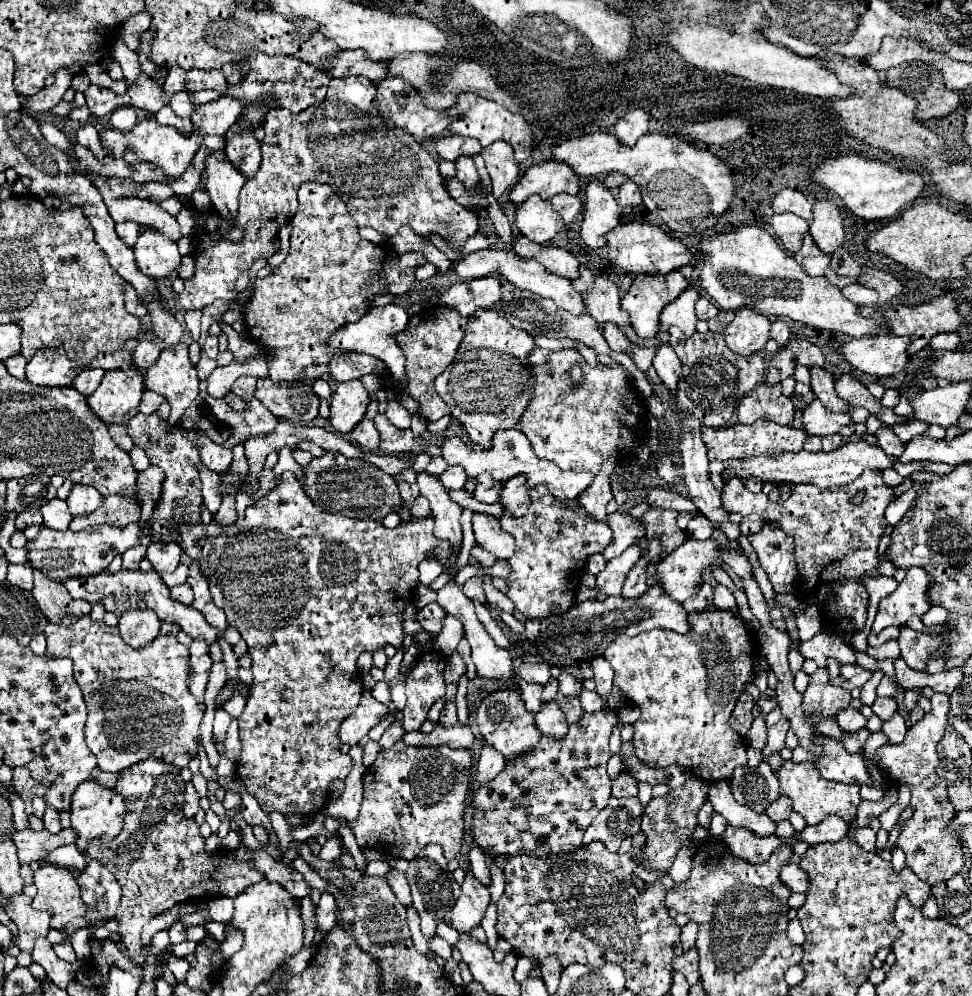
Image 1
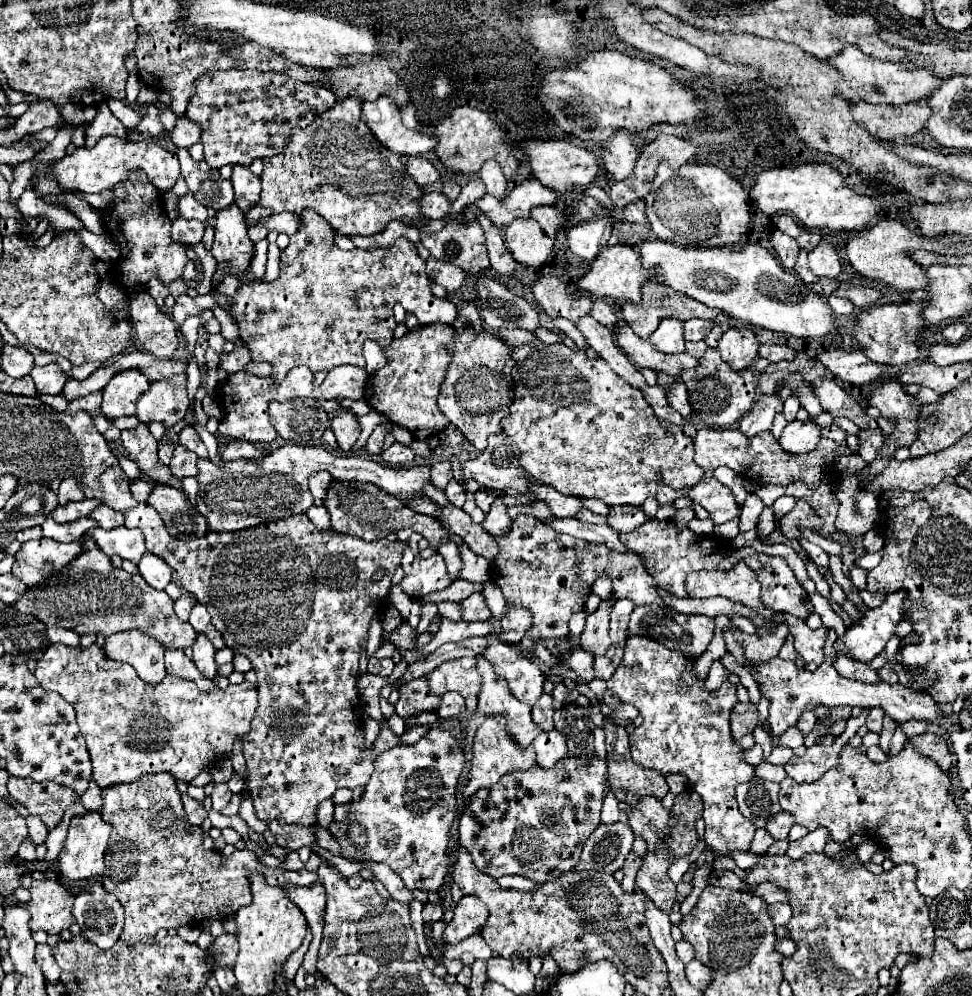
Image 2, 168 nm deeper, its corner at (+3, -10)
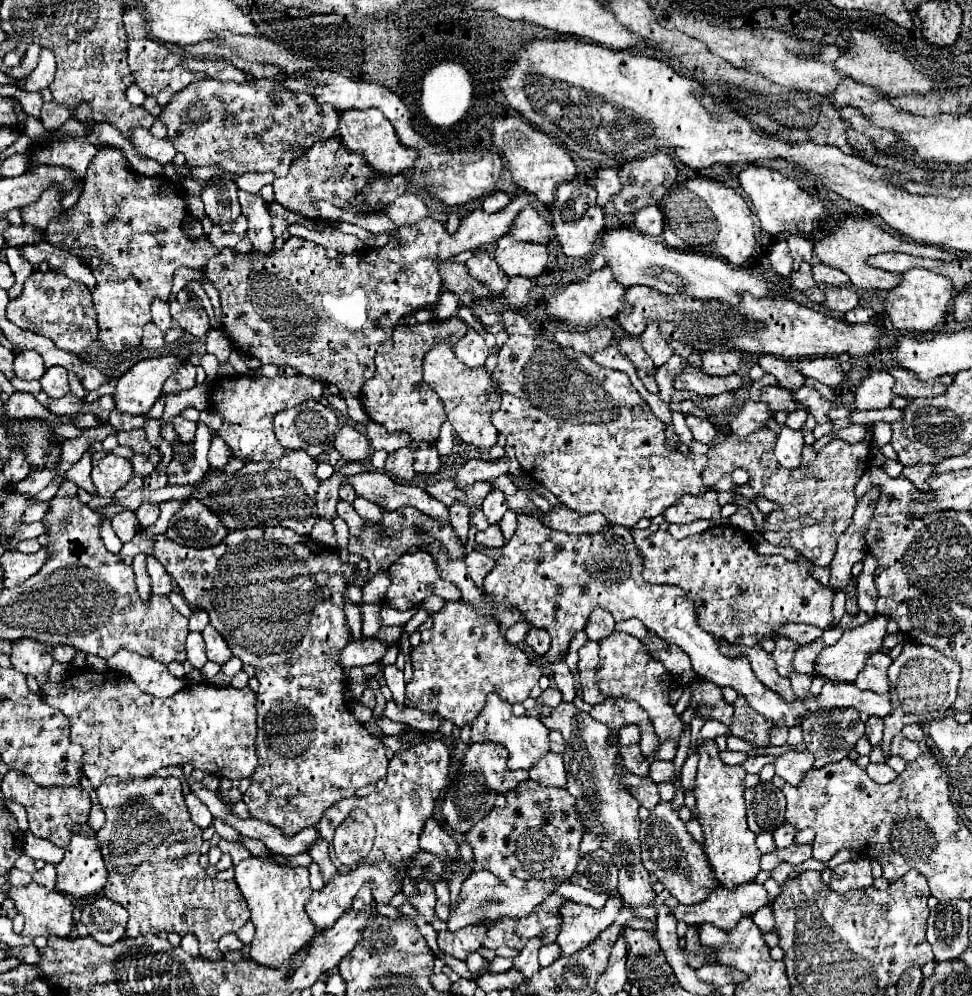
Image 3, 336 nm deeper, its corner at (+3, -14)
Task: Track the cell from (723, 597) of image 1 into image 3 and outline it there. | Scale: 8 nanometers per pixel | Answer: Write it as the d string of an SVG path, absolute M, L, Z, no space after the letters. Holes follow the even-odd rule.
M777 637L775 639L775 649L773 649L773 659L777 665L777 671L787 677L793 671L793 651L797 649L797 643L793 643L789 637Z

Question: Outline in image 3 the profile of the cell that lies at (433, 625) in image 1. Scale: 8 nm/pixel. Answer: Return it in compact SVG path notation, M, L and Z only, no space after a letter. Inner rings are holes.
M361 639L361 641L351 641L343 651L341 651L341 665L345 669L351 669L355 665L365 667L371 663L377 663L387 649L395 643L385 643L381 639Z

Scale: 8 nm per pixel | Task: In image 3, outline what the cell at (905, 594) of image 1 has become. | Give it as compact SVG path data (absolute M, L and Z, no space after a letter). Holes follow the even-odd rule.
M875 615L875 617L871 617L867 623L855 627L855 629L851 629L851 631L845 631L835 645L825 647L825 649L819 653L819 657L817 657L817 661L815 661L815 671L817 671L817 675L827 677L829 681L835 681L835 679L837 679L837 681L843 681L843 683L851 683L851 681L859 675L861 667L865 665L865 659L869 659L869 655L873 655L873 651L883 649L883 639L885 639L885 635L887 635L887 631L885 631L887 623L889 623L889 617Z

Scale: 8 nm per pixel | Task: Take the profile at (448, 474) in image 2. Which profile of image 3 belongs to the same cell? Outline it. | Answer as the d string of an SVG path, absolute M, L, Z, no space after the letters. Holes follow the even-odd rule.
M471 459L457 467L455 471L455 487L465 489L467 485L473 485L477 481L493 481L499 475L509 473L509 461L499 459L499 461L481 461L481 459Z

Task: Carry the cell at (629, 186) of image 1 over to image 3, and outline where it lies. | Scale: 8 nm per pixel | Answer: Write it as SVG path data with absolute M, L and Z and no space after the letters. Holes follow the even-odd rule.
M651 205L651 207L645 207L645 209L637 211L635 213L635 227L641 233L659 237L663 233L663 215L661 215L659 207L657 205Z

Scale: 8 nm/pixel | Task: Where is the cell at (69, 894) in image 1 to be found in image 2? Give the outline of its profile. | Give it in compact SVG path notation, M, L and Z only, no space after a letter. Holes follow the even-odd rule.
M57 879L33 881L29 891L31 899L27 901L27 909L31 913L29 927L33 931L43 929L49 935L57 935L75 923L71 915L73 895Z

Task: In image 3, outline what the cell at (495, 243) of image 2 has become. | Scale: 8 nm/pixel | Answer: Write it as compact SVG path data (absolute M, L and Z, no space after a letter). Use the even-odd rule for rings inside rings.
M509 277L509 283L503 291L503 297L515 307L515 309L523 309L529 301L529 289L531 289L531 281L529 279L521 279L521 277Z

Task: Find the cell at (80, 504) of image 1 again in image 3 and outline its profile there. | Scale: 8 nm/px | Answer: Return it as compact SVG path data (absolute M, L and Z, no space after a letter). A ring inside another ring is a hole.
M125 509L125 511L121 511L121 513L117 513L117 515L111 517L111 525L113 525L117 537L119 537L123 543L127 543L127 541L131 541L133 535L135 535L137 517L135 517L133 511L127 511L127 509Z

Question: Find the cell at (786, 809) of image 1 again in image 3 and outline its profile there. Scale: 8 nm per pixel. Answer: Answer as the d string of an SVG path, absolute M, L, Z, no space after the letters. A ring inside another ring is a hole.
M783 823L781 827L777 827L777 831L773 831L773 837L775 837L775 843L777 843L777 849L783 849L783 847L789 847L795 839L795 833L797 829L791 825L791 823Z

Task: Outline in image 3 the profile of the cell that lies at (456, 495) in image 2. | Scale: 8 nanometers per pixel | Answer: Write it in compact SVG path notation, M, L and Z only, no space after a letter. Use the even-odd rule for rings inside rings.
M453 503L451 509L451 523L461 539L461 543L467 543L467 531L469 531L469 509L463 503Z

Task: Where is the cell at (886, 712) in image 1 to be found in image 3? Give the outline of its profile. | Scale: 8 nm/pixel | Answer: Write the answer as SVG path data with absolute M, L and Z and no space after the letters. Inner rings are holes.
M871 715L865 723L865 735L867 735L871 745L879 745L881 735L883 735L883 719L877 717L877 715Z

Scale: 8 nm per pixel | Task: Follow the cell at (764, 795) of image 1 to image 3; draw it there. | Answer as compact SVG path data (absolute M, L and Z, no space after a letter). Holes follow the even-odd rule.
M771 781L745 789L747 823L753 833L775 831L785 823L785 795Z

